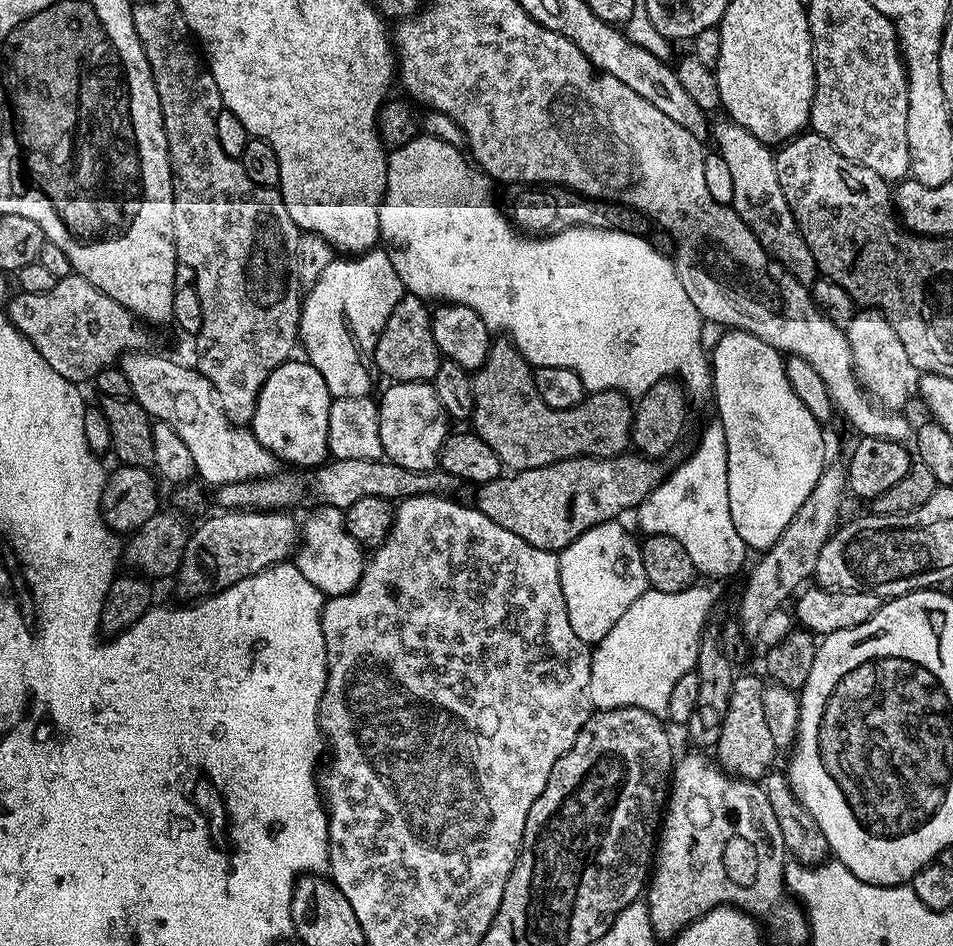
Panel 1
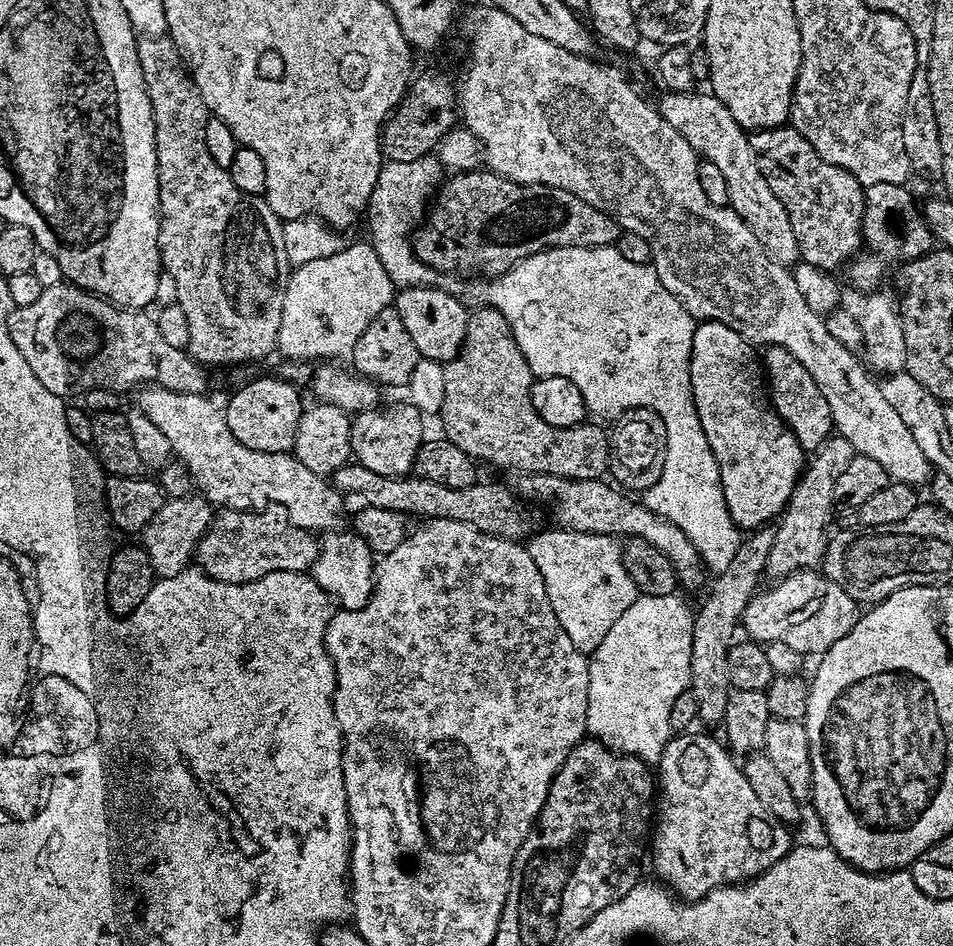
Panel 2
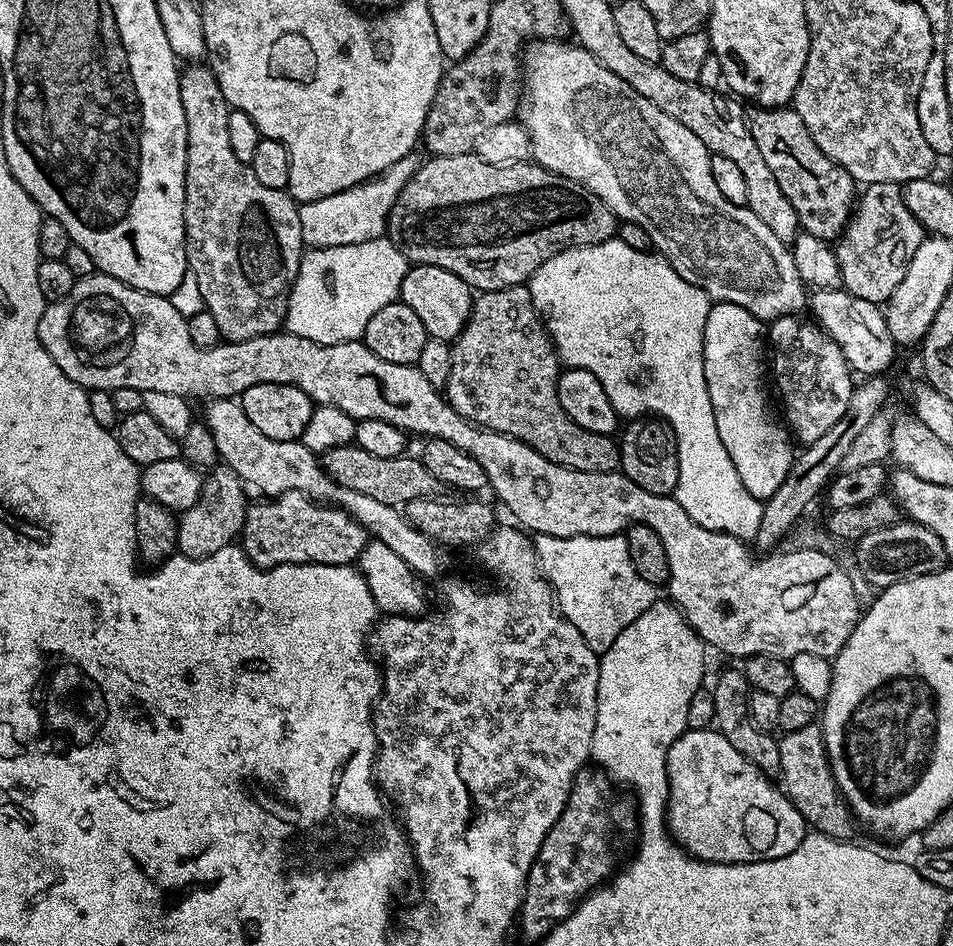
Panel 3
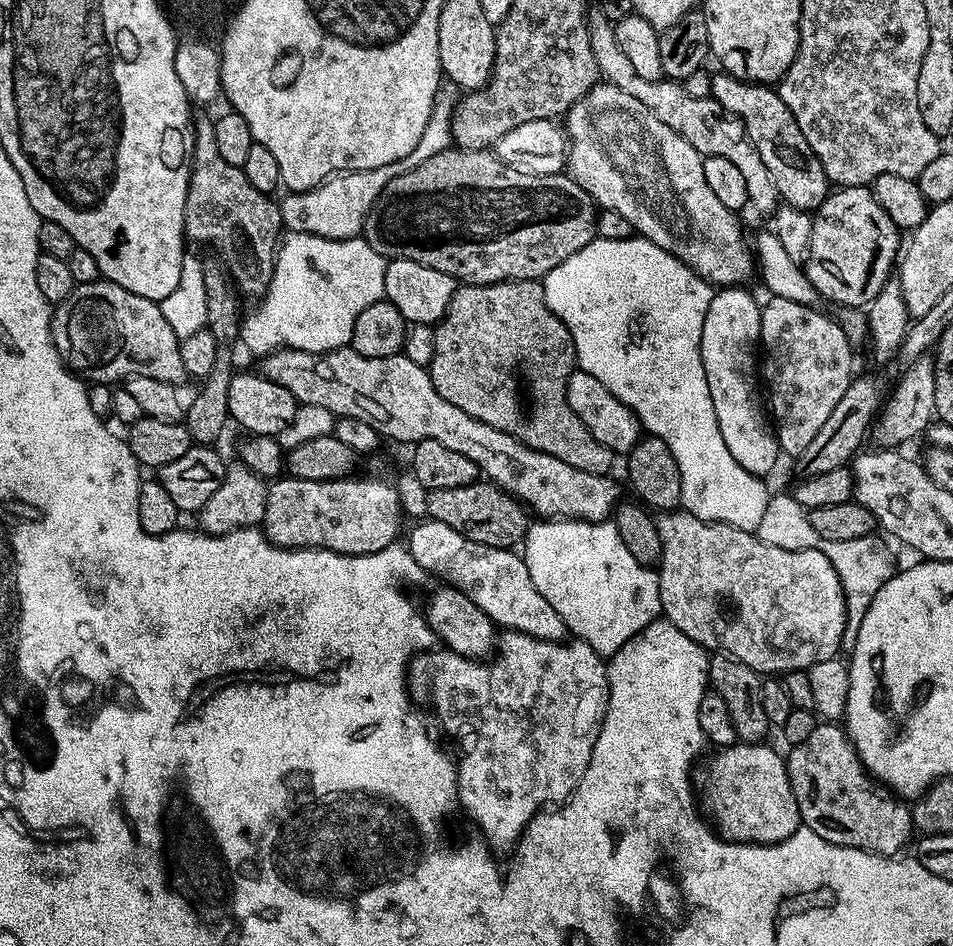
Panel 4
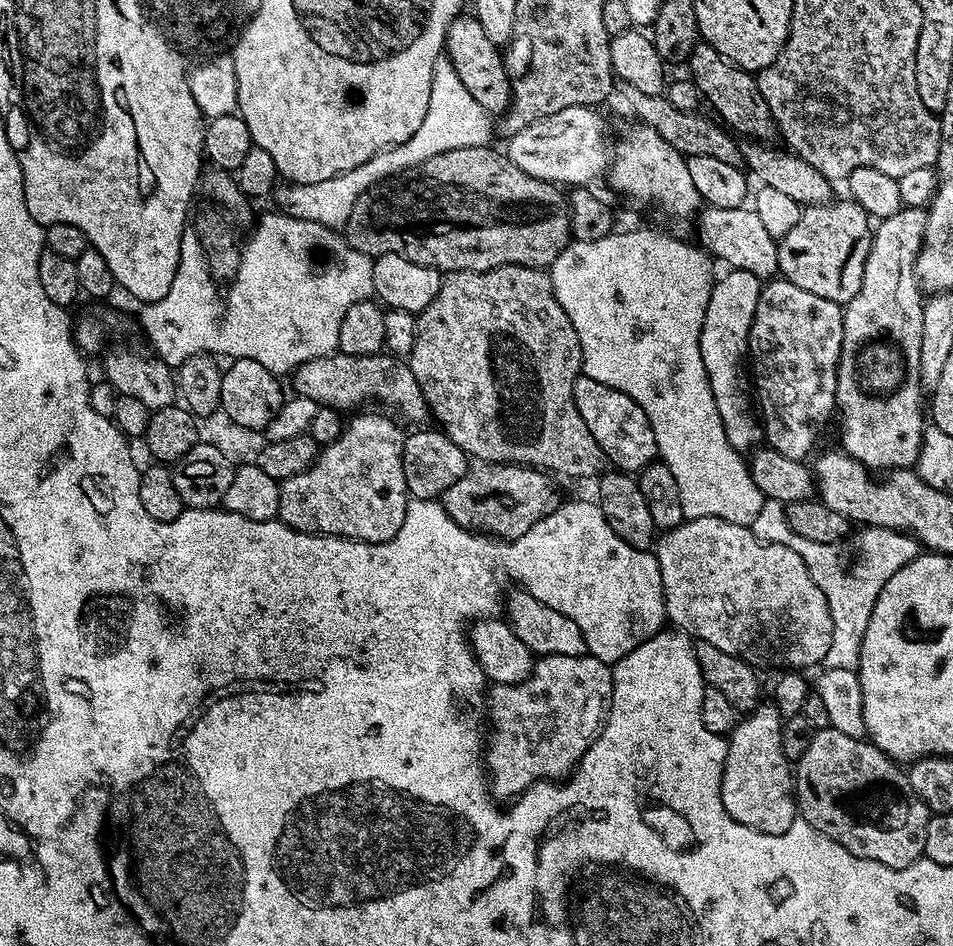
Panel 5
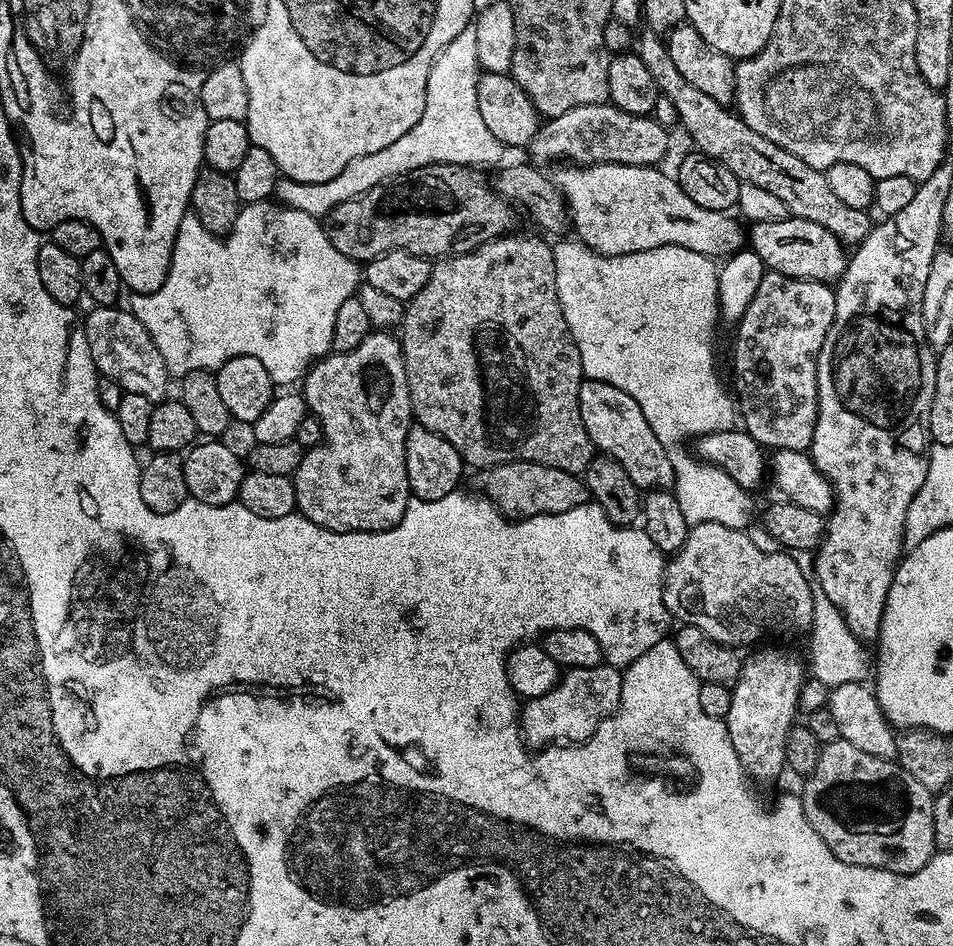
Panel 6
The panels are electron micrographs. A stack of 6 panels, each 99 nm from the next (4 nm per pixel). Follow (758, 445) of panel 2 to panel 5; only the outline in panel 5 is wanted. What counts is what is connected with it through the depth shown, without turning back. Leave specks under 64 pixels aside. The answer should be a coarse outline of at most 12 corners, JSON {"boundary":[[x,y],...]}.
{"boundary":[[762,280],[712,286],[700,349],[726,438],[764,440],[746,371]]}

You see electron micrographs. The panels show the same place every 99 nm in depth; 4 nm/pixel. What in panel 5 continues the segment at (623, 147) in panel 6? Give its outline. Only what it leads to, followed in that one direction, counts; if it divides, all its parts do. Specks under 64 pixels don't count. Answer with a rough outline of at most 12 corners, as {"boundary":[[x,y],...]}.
{"boundary":[[595,107],[526,126],[506,155],[557,186],[588,186],[610,168]]}

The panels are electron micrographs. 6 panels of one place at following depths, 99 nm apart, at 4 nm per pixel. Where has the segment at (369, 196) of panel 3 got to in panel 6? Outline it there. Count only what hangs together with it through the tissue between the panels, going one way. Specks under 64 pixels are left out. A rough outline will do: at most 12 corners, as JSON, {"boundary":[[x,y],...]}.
{"boundary":[[478,42],[436,55],[422,118],[330,182],[282,178],[275,199],[323,218],[422,166],[488,170],[506,148],[478,111]]}

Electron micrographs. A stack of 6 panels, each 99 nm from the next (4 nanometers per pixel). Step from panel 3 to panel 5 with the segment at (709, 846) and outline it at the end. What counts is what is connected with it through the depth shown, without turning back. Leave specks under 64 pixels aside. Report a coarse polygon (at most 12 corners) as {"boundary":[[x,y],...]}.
{"boundary":[[761,702],[727,737],[722,806],[782,835],[798,819],[782,717]]}

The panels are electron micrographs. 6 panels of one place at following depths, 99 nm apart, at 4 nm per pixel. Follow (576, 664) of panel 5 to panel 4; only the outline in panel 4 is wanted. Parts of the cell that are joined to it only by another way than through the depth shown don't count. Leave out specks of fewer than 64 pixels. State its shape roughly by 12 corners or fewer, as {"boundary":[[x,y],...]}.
{"boundary":[[507,630],[412,657],[489,848],[588,772],[605,657]]}

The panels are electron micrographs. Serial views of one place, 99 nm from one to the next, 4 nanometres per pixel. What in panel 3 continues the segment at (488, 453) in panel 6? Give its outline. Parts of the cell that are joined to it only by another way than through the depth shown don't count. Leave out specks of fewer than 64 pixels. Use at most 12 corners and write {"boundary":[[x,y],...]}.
{"boundary":[[524,286],[481,292],[446,399],[558,466],[615,472],[620,446],[562,410]]}

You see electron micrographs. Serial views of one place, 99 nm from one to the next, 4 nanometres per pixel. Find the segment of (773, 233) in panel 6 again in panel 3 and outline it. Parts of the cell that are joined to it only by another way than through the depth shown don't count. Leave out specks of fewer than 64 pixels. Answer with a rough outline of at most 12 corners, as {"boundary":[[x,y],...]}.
{"boundary":[[867,185],[834,244],[842,288],[884,306],[925,237],[901,185]]}

